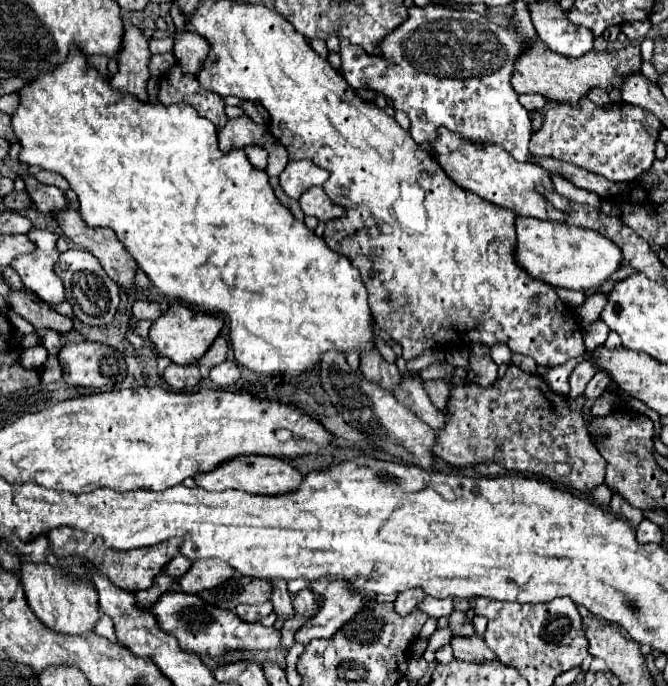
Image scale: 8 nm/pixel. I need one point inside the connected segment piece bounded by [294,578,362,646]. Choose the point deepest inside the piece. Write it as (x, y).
(339, 604)

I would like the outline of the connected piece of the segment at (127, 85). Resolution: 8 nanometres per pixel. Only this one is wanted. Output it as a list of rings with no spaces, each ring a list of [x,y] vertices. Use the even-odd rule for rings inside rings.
[[[124,24],[124,42],[120,46],[118,60],[118,72],[112,76],[110,84],[116,90],[130,92],[138,96],[140,100],[146,100],[146,82],[150,78],[148,74],[148,62],[150,62],[150,50],[148,40],[142,34],[140,28],[134,24]]]

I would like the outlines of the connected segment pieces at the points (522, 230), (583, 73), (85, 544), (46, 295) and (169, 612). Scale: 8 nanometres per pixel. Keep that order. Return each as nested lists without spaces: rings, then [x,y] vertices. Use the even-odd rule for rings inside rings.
[[[516,218],[516,262],[536,280],[550,286],[582,290],[602,286],[604,280],[620,266],[620,248],[596,230],[584,230],[566,222],[536,218]]]
[[[536,40],[536,46],[528,46],[528,50],[524,50],[524,54],[520,54],[520,58],[516,60],[516,70],[512,72],[512,86],[518,90],[518,94],[534,92],[534,94],[546,96],[548,100],[576,104],[594,86],[598,86],[606,92],[612,86],[622,88],[624,76],[628,76],[632,72],[640,72],[640,60],[642,58],[640,58],[638,44],[630,44],[626,48],[612,50],[612,52],[610,50],[604,50],[604,52],[590,50],[588,54],[582,54],[580,58],[568,58],[568,56],[548,50],[544,46],[544,42]]]
[[[68,526],[50,530],[50,544],[52,544],[52,550],[56,552],[56,556],[80,556],[84,560],[90,560],[90,564],[96,566],[100,572],[104,572],[110,578],[112,584],[116,584],[118,588],[122,588],[126,592],[138,592],[138,590],[144,590],[144,588],[152,586],[156,574],[178,554],[180,542],[184,542],[183,537],[160,542],[152,548],[128,550],[128,552],[124,550],[124,552],[116,554],[116,550],[102,550],[100,538],[84,538],[82,532],[76,532]],[[70,542],[76,542],[76,544],[70,544]]]
[[[32,228],[28,232],[28,238],[30,242],[34,242],[36,250],[16,258],[16,262],[12,262],[12,268],[18,272],[30,292],[34,292],[48,306],[56,306],[64,302],[62,280],[54,274],[54,264],[60,256],[56,248],[58,234]]]
[[[168,592],[154,606],[152,614],[158,618],[164,632],[178,638],[180,646],[186,652],[198,656],[220,656],[226,650],[272,650],[280,644],[280,632],[276,628],[266,628],[262,624],[248,624],[240,620],[230,610],[220,610],[206,604],[202,598],[184,592]]]

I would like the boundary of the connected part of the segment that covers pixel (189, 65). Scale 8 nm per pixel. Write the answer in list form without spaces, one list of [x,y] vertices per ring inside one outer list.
[[[178,32],[174,36],[172,54],[176,56],[176,62],[182,68],[182,72],[196,74],[200,64],[202,64],[202,60],[208,54],[208,50],[210,50],[210,44],[200,34]]]

